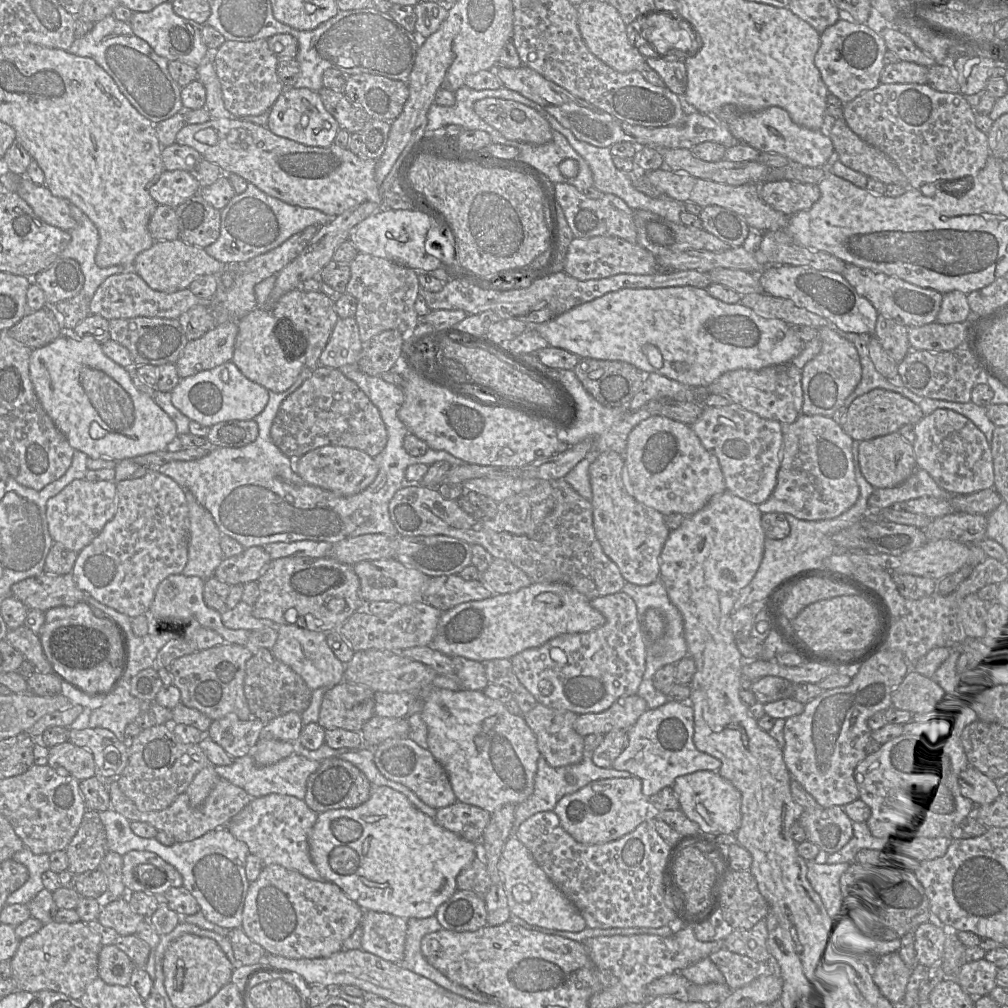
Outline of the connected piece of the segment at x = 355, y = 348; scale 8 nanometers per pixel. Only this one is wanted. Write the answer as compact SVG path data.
M355 316L339 318L319 358L319 365L338 369L355 364L361 349L362 341Z

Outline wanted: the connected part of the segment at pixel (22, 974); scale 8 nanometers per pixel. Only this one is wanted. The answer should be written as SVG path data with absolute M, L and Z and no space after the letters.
M51 922L20 941L12 957L12 979L17 989L27 992L54 991L79 1000L86 988L98 975L98 957L102 948L101 937L85 922Z

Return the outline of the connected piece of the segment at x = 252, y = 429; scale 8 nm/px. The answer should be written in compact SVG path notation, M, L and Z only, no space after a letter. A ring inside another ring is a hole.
M254 419L230 420L209 429L208 442L217 448L240 448L257 439L259 427Z

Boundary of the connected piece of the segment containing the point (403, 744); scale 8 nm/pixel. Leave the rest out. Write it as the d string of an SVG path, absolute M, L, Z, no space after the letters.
M409 737L386 739L372 750L380 773L385 778L406 786L426 805L440 809L457 801L445 769L428 749L420 747Z

